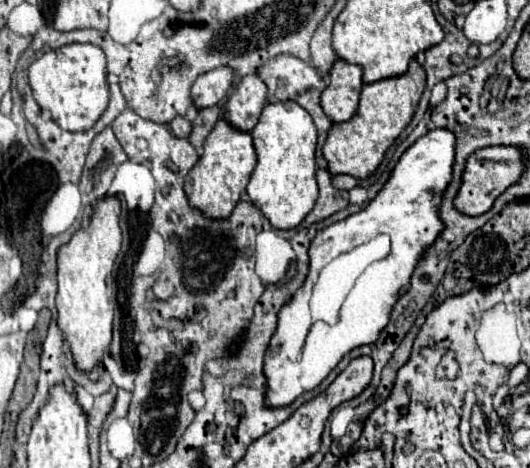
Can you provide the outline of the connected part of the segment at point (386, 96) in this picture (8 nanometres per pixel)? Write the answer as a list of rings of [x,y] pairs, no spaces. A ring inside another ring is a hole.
[[[411,60],[409,70],[403,76],[385,78],[363,86],[357,114],[347,122],[333,124],[327,142],[323,146],[323,156],[329,164],[329,172],[333,174],[335,188],[351,190],[357,186],[355,178],[369,178],[381,166],[389,146],[413,120],[423,90],[425,90],[425,70],[419,66],[417,60]],[[337,174],[349,174],[349,176],[337,176]]]

